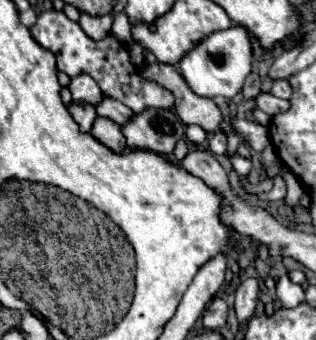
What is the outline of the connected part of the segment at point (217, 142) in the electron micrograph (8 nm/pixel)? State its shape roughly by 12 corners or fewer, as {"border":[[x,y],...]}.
{"border":[[216,130],[208,136],[214,154],[226,154],[226,134]]}

